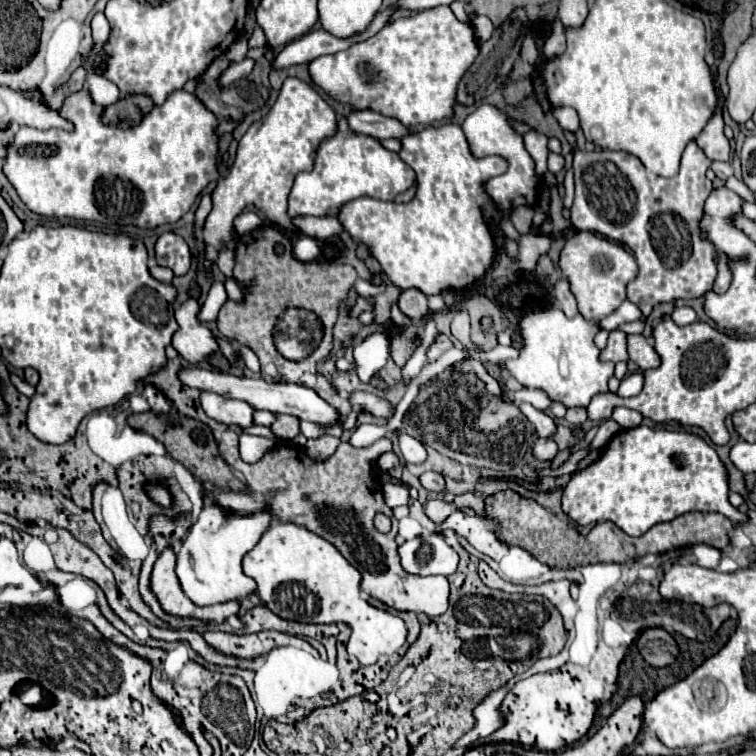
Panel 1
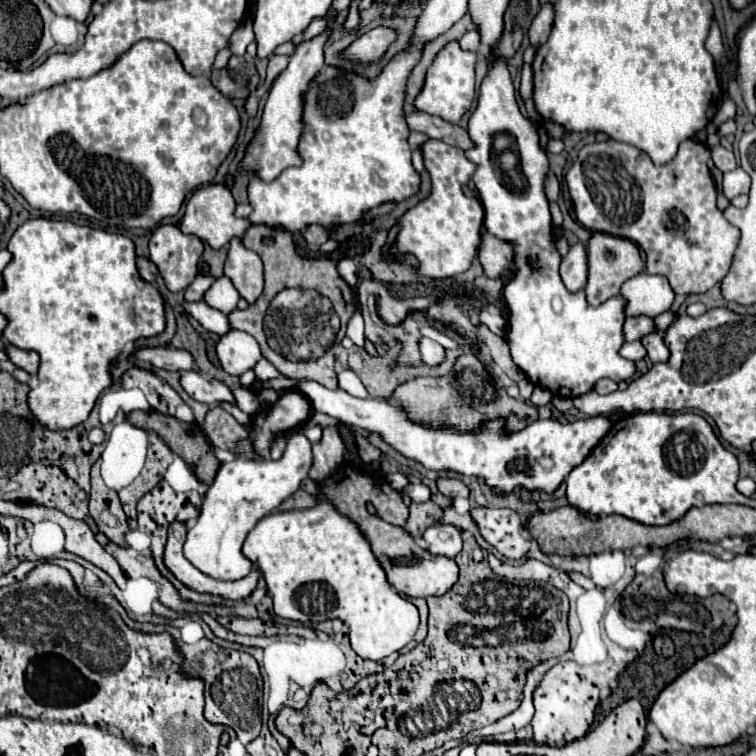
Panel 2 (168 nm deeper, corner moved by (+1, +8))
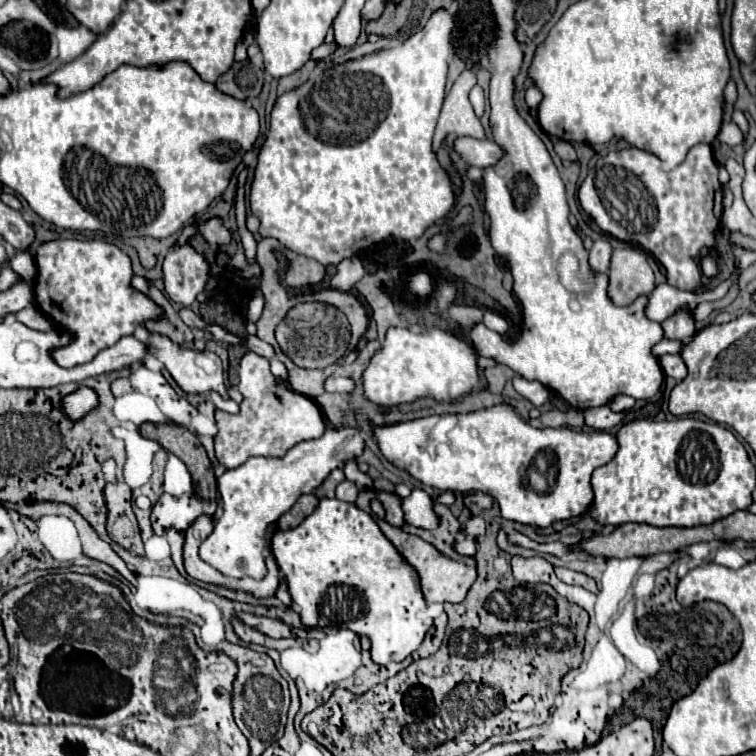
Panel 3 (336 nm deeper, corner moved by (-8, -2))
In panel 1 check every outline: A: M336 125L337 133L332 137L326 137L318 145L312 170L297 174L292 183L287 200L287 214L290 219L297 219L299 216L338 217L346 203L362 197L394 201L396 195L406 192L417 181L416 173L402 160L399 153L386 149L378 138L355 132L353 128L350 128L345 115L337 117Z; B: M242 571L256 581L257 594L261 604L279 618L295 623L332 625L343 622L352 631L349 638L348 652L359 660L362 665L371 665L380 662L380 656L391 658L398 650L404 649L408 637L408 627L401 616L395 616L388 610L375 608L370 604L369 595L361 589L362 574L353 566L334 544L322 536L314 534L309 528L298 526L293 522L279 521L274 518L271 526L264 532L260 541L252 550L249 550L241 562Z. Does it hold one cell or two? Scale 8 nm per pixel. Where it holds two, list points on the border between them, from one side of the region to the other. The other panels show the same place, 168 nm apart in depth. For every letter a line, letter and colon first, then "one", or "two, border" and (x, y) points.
A: one
B: one

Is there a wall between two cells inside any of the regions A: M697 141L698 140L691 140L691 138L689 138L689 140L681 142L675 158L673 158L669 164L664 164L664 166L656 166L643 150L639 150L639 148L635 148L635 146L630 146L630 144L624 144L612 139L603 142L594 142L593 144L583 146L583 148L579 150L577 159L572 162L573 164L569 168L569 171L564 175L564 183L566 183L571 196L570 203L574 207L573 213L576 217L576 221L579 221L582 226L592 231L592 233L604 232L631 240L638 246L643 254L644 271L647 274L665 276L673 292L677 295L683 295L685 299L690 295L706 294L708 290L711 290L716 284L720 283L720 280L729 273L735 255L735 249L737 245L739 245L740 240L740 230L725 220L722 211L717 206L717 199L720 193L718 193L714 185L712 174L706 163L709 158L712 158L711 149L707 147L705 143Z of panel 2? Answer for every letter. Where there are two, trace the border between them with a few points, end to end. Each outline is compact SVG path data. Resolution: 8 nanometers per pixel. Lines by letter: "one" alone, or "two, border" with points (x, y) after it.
A: one

